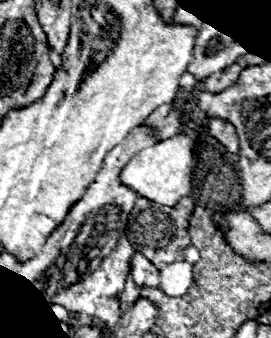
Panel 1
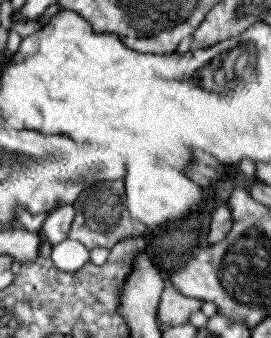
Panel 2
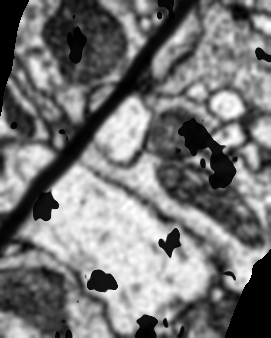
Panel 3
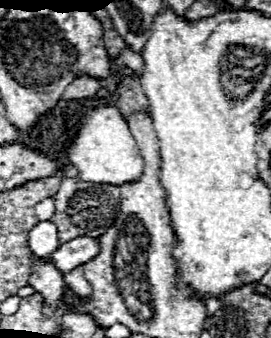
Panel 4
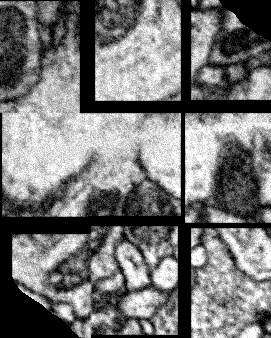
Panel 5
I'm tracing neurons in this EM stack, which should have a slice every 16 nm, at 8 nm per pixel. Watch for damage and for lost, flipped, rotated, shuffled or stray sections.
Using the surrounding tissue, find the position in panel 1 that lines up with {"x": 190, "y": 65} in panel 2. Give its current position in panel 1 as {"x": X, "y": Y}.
{"x": 74, "y": 61}

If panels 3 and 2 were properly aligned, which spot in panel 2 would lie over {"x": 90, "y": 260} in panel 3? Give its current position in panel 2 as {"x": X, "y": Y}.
{"x": 119, "y": 65}

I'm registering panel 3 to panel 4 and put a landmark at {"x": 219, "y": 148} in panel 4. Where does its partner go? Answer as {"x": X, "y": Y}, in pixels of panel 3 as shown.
{"x": 65, "y": 222}

